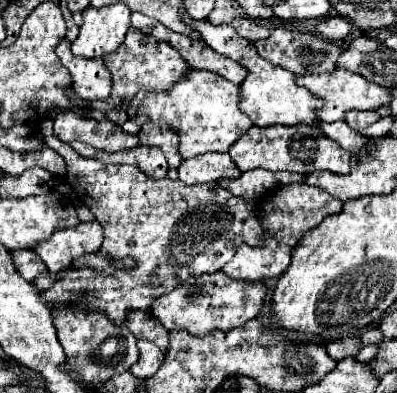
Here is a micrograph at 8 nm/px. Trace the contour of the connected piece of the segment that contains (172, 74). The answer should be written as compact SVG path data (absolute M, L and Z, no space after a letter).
M130 29L126 33L126 39L116 49L116 53L106 55L104 63L108 65L108 69L114 77L112 97L108 101L88 101L90 107L100 109L102 113L128 111L130 101L136 97L138 91L156 91L156 93L170 91L174 87L174 83L178 83L180 79L186 79L186 75L190 71L190 67L186 65L186 61L182 61L182 57L178 55L176 49L172 49L164 41L158 41L150 35L144 35L144 33L134 31L134 29Z

